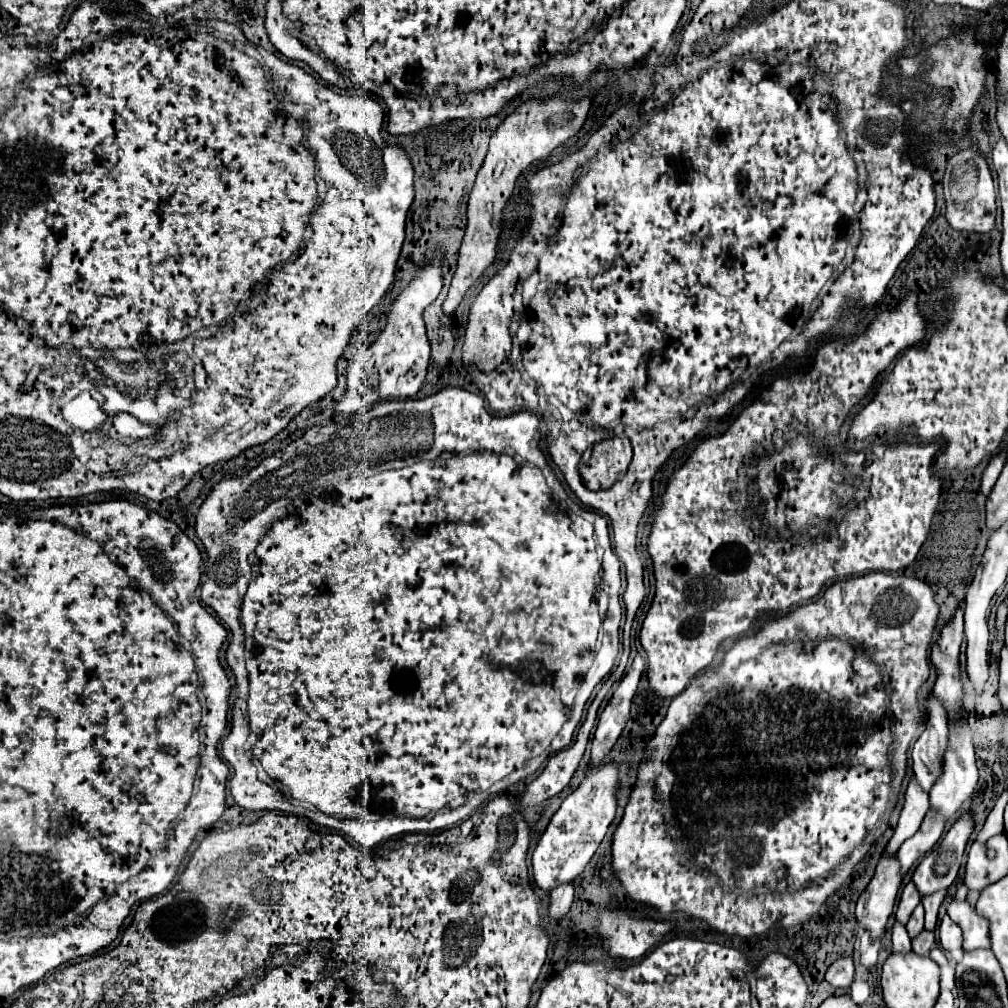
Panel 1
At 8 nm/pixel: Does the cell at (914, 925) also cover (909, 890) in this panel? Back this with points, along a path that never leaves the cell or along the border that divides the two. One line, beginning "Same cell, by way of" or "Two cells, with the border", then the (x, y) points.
Two cells, with the border (905, 924), (907, 924), (909, 917), (911, 917), (911, 913), (913, 913), (913, 911), (915, 910), (915, 907), (921, 904)

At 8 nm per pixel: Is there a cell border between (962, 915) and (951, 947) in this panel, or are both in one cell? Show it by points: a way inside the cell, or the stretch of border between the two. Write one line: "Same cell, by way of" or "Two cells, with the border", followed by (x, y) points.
Two cells, with the border (948, 914), (949, 917), (951, 917), (951, 919), (955, 923), (957, 923), (957, 925), (959, 925), (961, 931), (963, 932), (963, 953)

